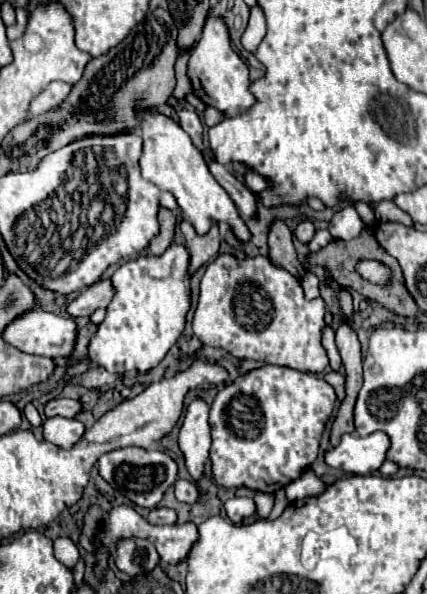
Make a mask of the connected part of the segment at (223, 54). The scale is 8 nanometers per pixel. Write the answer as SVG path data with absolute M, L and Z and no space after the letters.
M208 17L204 25L204 37L200 45L196 45L196 49L192 51L192 63L188 63L188 77L194 87L194 95L200 97L208 107L216 107L218 111L222 111L226 117L240 115L256 103L256 97L248 89L248 65L240 59L238 53L234 53L224 17Z

